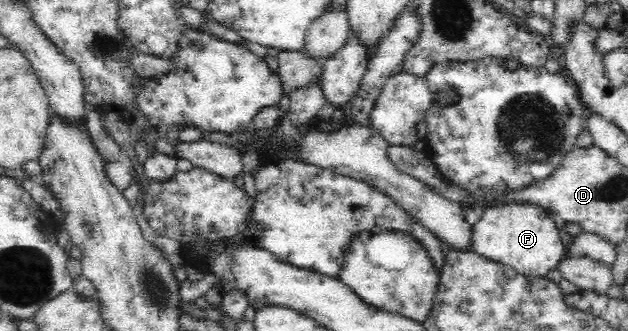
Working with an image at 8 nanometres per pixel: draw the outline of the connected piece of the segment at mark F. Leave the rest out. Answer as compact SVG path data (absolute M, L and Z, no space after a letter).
M500 204L483 209L482 218L471 225L469 250L492 262L512 267L521 275L546 276L546 273L556 269L563 259L563 242L563 232L556 227L552 216L548 216L548 210L533 204Z

